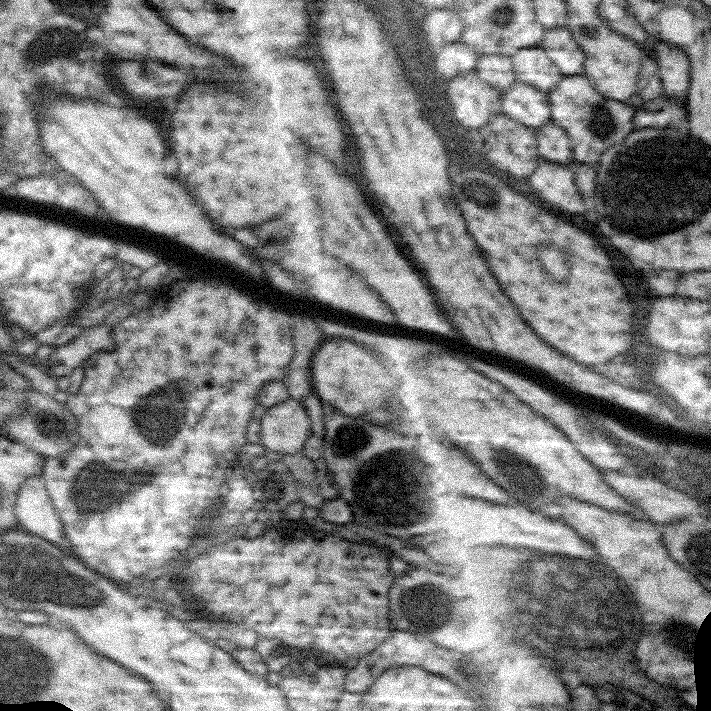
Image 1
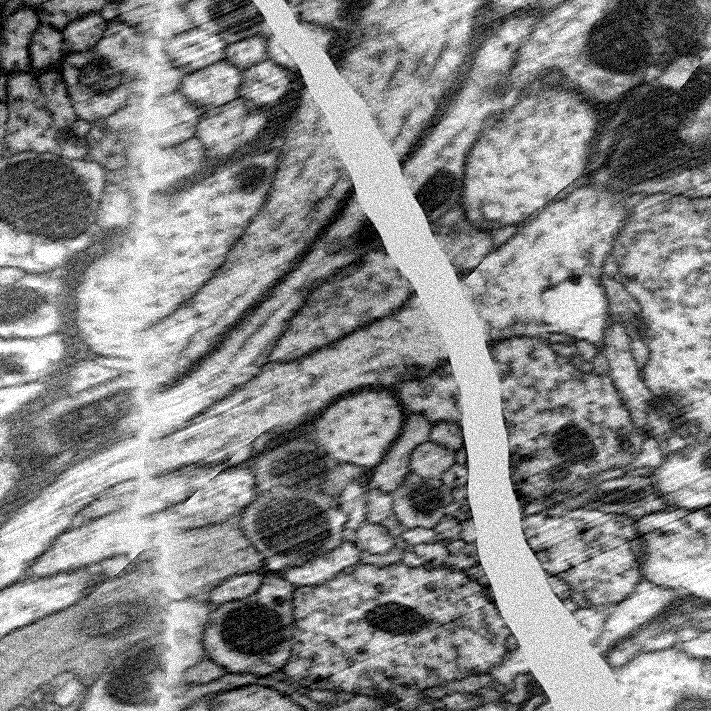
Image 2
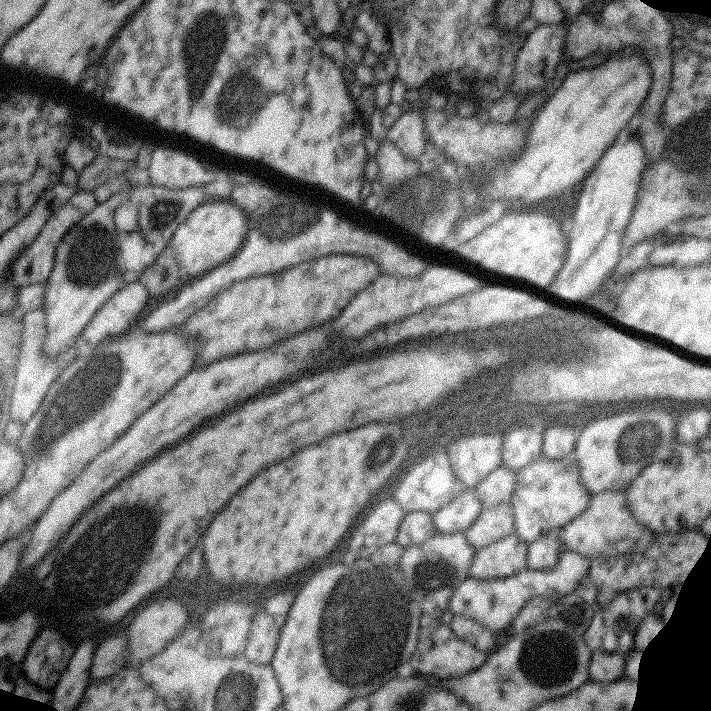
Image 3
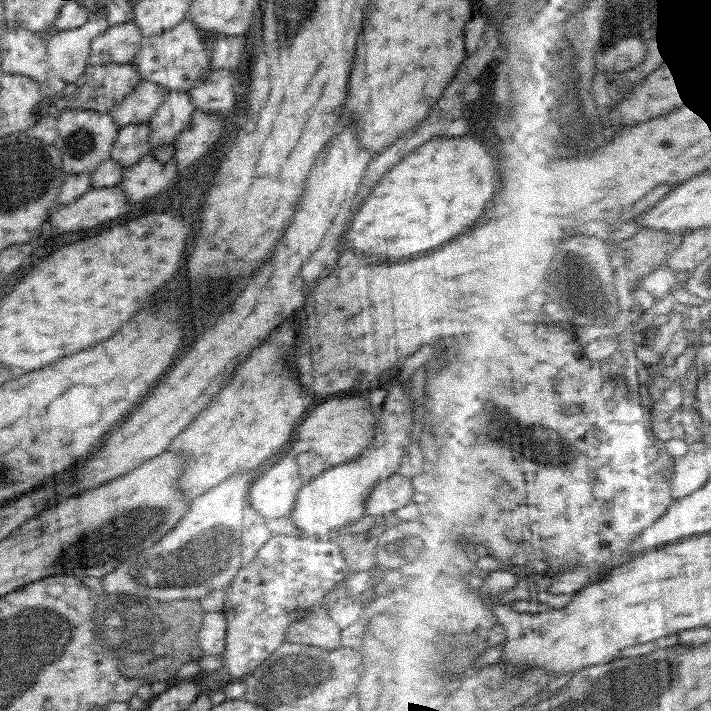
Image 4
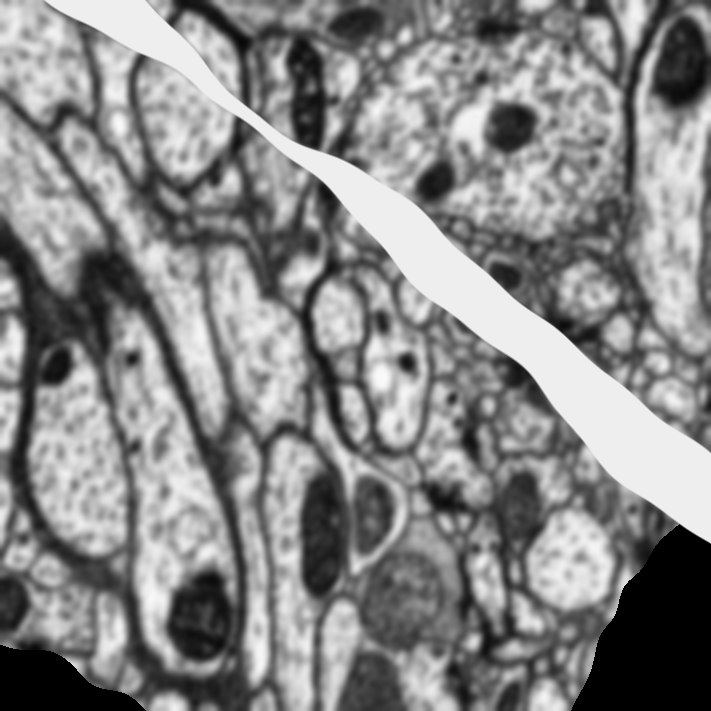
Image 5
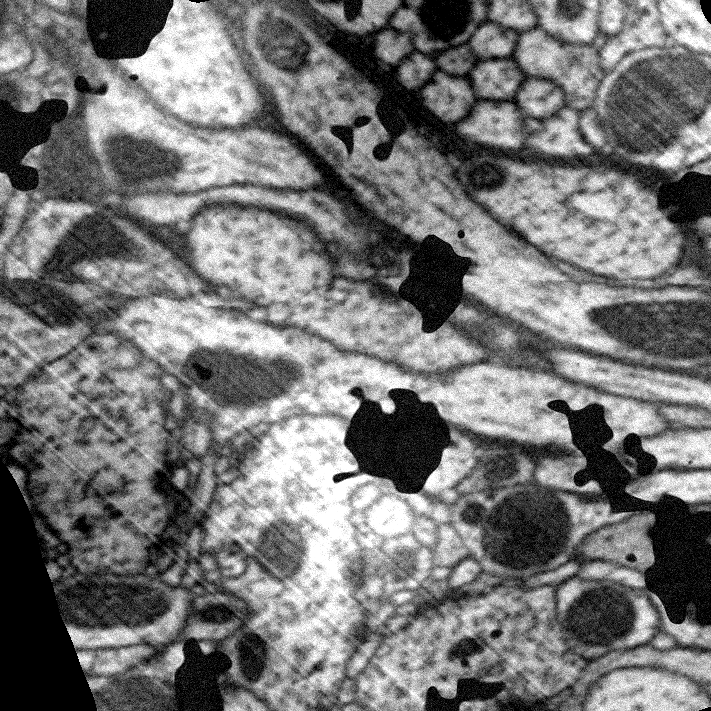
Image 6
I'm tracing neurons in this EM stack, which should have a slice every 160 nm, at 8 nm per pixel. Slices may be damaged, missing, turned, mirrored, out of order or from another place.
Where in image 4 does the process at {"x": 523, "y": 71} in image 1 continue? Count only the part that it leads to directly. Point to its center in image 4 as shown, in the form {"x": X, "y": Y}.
{"x": 140, "y": 106}

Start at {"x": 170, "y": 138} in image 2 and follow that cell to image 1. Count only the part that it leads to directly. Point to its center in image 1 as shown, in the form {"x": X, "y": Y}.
{"x": 553, "y": 144}

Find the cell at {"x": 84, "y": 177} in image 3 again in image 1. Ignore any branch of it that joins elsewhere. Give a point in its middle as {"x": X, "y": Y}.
{"x": 303, "y": 469}

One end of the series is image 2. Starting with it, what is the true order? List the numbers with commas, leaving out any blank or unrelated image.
2, 6, 1, 3, 5, 4

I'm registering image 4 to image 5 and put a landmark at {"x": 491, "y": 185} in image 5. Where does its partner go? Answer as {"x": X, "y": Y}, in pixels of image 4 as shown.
{"x": 484, "y": 467}

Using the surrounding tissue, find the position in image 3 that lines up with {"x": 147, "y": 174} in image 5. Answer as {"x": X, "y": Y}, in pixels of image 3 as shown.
{"x": 443, "y": 275}

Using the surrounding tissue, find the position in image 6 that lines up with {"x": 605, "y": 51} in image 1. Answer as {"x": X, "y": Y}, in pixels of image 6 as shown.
{"x": 555, "y": 4}

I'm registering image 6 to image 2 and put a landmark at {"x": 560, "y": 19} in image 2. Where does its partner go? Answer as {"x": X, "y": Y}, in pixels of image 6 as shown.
{"x": 181, "y": 122}

